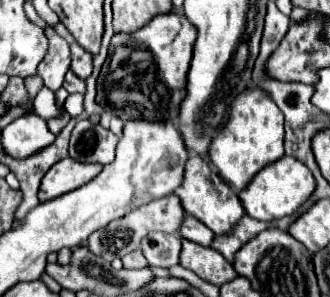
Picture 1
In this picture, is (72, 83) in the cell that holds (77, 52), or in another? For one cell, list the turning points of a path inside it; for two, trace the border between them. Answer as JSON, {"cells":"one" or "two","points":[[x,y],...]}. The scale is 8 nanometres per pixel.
{"cells":"two","points":[[71,71],[74,74],[76,74],[78,78],[82,78],[82,80],[86,81]]}

